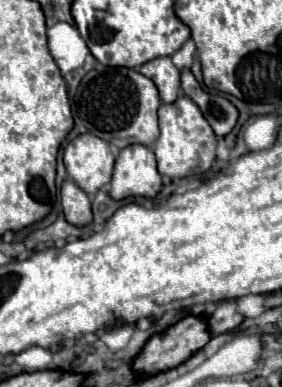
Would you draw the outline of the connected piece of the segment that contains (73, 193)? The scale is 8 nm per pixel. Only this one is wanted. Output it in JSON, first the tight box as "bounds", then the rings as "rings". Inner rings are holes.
{"bounds":[62,178,92,228],"rings":[[[70,178],[62,184],[62,208],[70,224],[82,228],[92,222],[92,202],[84,190],[80,190]]]}

